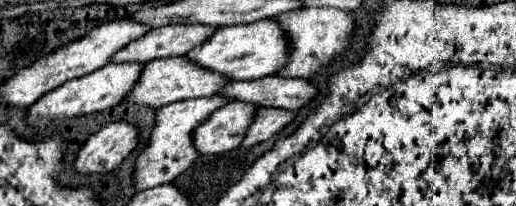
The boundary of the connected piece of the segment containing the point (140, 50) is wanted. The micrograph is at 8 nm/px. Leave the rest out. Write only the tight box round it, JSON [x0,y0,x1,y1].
[111,24,217,62]

